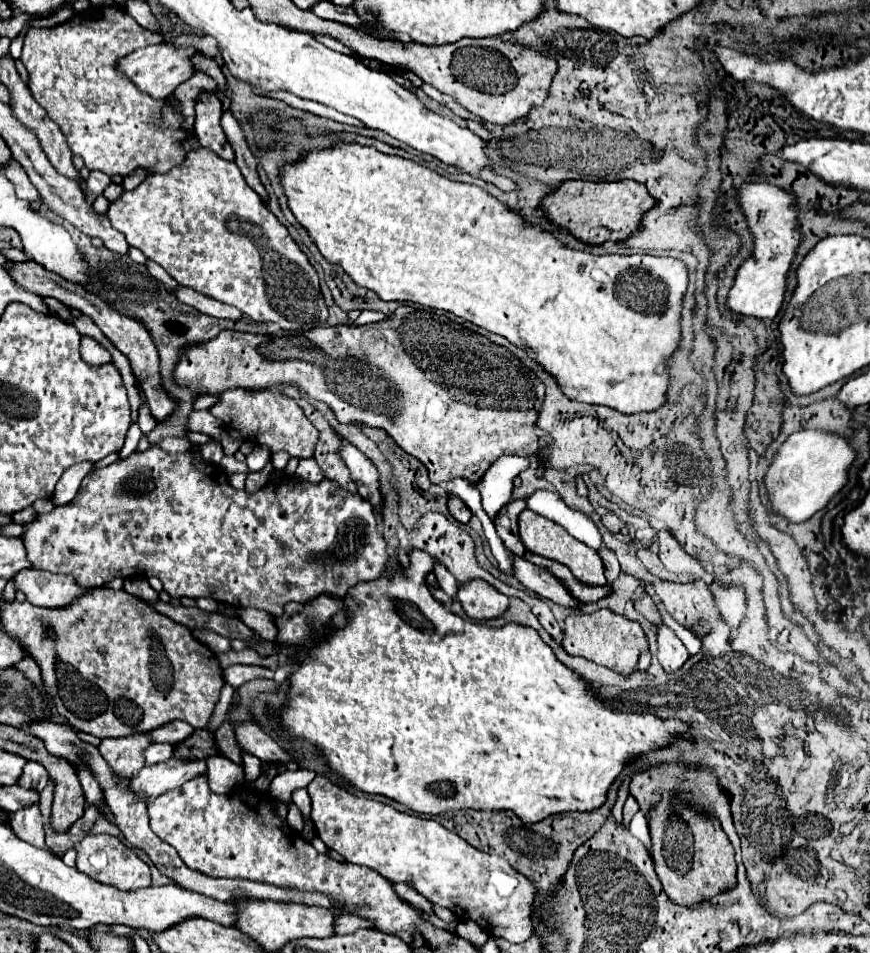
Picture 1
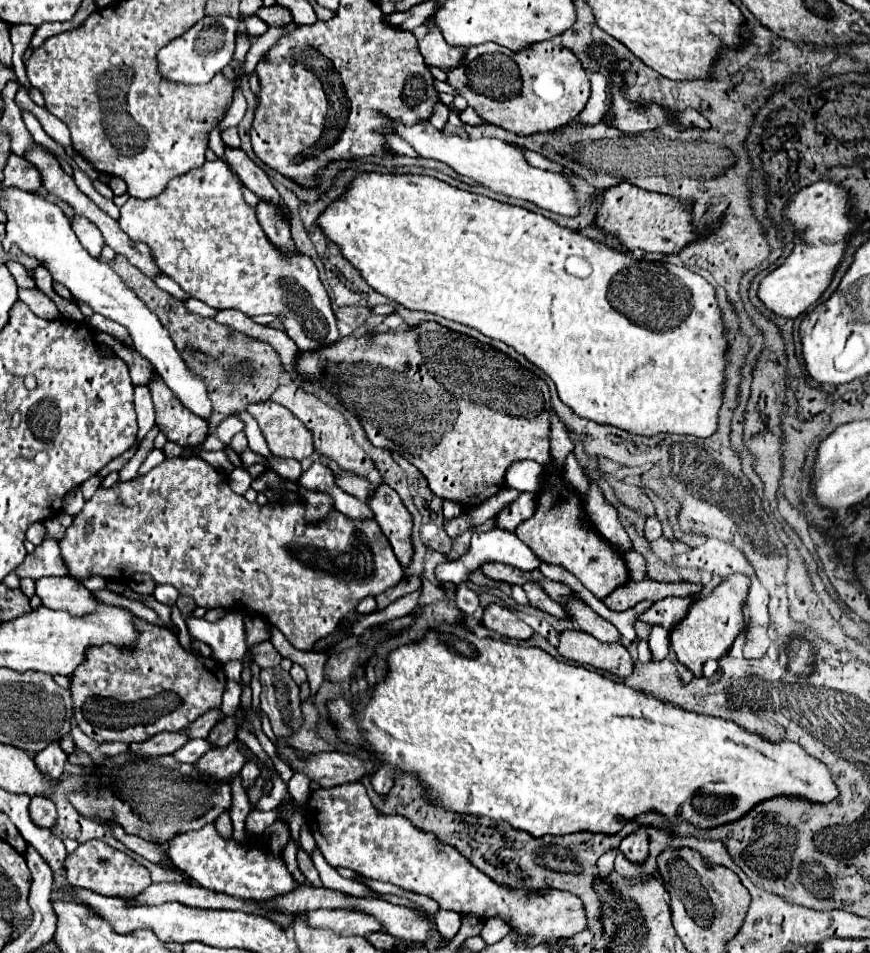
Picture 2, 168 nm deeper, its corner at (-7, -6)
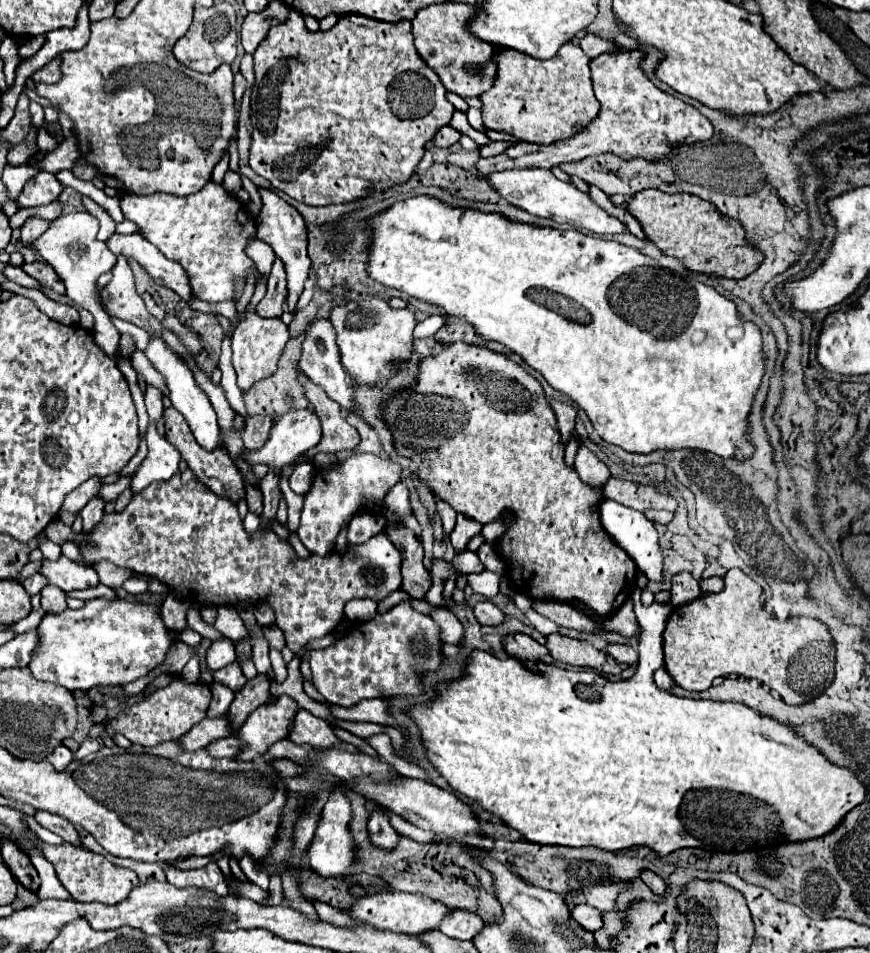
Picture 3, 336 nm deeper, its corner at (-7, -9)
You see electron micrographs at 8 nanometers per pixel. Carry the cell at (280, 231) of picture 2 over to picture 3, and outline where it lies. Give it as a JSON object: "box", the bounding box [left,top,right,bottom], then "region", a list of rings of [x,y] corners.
{"box":[256,258,286,318],"region":[[[280,258],[274,260],[272,272],[268,276],[268,292],[256,306],[256,312],[264,318],[274,318],[282,314],[282,302],[286,298],[286,270]]]}

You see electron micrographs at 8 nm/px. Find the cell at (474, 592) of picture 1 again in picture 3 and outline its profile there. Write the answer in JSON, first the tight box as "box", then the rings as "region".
{"box":[504,634,548,670],"region":[[[508,634],[504,638],[504,650],[514,658],[522,658],[522,662],[532,670],[536,670],[536,662],[548,654],[546,646],[526,634]]]}

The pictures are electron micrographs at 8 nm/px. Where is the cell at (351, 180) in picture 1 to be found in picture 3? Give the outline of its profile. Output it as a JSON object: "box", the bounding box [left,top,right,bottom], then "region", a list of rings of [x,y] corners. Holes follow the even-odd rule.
{"box":[366,194,764,460],"region":[[[426,194],[396,202],[390,208],[370,216],[366,220],[366,232],[370,236],[366,270],[372,280],[376,280],[388,288],[396,288],[412,298],[432,304],[432,306],[438,306],[444,310],[446,316],[466,320],[476,330],[476,334],[482,336],[484,340],[500,342],[508,350],[522,356],[524,362],[528,366],[532,366],[534,370],[538,370],[554,390],[558,390],[560,394],[574,400],[588,414],[594,430],[606,442],[616,444],[628,452],[638,452],[638,454],[648,454],[652,450],[676,450],[676,448],[700,448],[700,450],[714,452],[722,458],[736,456],[740,460],[744,460],[752,454],[754,448],[746,442],[744,434],[746,434],[746,416],[750,412],[754,394],[764,376],[764,362],[762,362],[762,352],[760,352],[762,338],[760,338],[760,330],[752,322],[744,322],[742,318],[738,318],[736,304],[732,300],[724,298],[722,294],[718,294],[712,286],[702,284],[700,280],[694,280],[694,278],[684,278],[668,268],[664,268],[664,272],[662,272],[662,266],[658,266],[652,258],[640,254],[636,248],[628,248],[618,242],[600,240],[596,236],[582,234],[578,230],[558,230],[558,228],[550,228],[550,226],[536,226],[536,224],[512,220],[498,212],[480,212],[474,208],[450,206],[442,200],[438,200],[436,196],[426,196]],[[614,280],[616,280],[616,286],[612,286]],[[560,298],[566,300],[568,304],[564,302],[564,306],[554,306],[556,302],[560,302]],[[568,306],[586,310],[590,320],[588,322],[574,320],[572,316],[566,314]],[[734,326],[742,328],[742,338],[738,342],[728,338],[728,330]]]}

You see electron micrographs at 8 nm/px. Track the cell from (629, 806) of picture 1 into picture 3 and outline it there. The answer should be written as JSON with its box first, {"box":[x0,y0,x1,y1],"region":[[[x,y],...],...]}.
{"box":[640,870,666,896],"region":[[[642,870],[642,872],[640,872],[640,878],[648,884],[648,888],[650,888],[654,894],[658,894],[658,896],[664,894],[666,884],[664,884],[664,880],[662,880],[658,874],[654,874],[652,870]]]}

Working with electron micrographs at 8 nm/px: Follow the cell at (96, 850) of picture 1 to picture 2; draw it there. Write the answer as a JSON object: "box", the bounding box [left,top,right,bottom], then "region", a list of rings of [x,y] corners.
{"box":[64,841,152,899],"region":[[[86,841],[86,843],[78,845],[76,851],[66,855],[64,867],[66,867],[66,879],[70,881],[70,885],[90,889],[90,891],[94,891],[98,895],[106,895],[106,897],[132,899],[142,889],[146,889],[148,883],[152,883],[150,873],[144,865],[140,865],[138,861],[134,861],[132,857],[128,857],[126,853],[122,853],[118,849],[112,849],[104,841]]]}

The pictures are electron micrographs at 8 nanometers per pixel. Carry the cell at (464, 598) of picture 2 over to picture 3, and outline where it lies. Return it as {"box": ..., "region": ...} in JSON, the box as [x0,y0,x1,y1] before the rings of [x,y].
{"box":[474,600,504,624],"region":[[[484,600],[484,602],[478,602],[474,608],[474,616],[478,618],[480,624],[500,624],[504,620],[504,614],[490,602],[490,600]]]}

